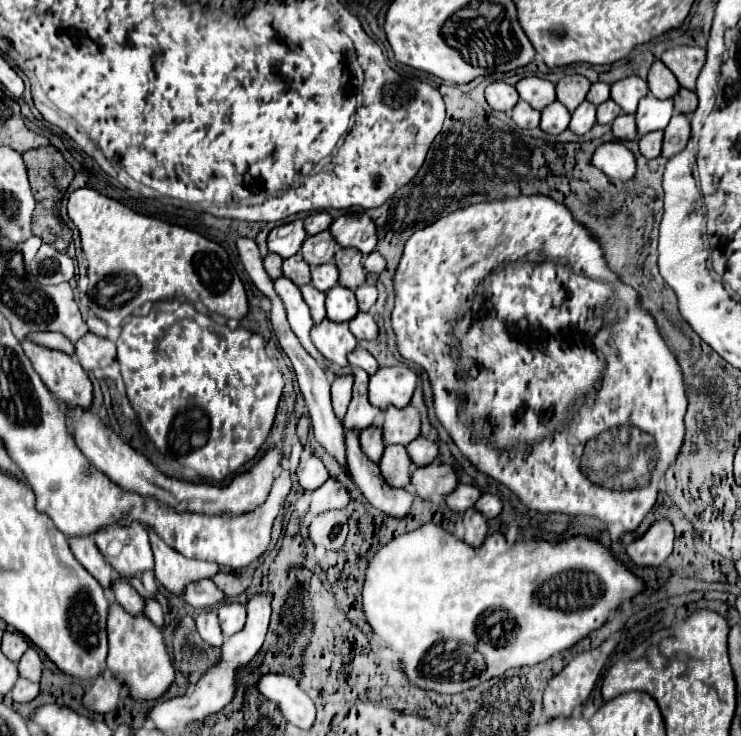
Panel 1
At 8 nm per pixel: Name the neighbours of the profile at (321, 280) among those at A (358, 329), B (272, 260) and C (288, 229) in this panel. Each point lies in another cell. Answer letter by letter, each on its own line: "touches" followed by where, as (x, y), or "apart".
A: apart
B: apart
C: apart

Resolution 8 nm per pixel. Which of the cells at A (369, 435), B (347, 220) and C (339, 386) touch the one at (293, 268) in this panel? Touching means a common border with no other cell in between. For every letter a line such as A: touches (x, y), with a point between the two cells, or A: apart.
A: apart
B: apart
C: apart

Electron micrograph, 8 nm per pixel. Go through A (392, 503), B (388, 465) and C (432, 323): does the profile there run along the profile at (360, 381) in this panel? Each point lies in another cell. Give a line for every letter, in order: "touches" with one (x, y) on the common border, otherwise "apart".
A: touches (352, 429)
B: apart
C: apart

